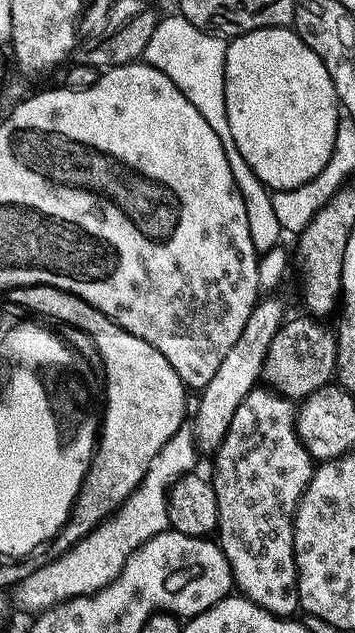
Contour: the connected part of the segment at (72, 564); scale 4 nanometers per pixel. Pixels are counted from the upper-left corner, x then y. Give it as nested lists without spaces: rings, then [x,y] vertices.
[[[187,420],[175,432],[175,436],[167,440],[163,452],[159,452],[159,456],[151,460],[151,468],[143,484],[135,488],[133,495],[118,508],[109,521],[82,540],[70,554],[64,554],[61,559],[41,568],[16,587],[18,604],[25,610],[34,610],[34,615],[40,616],[47,610],[54,610],[62,602],[70,602],[72,598],[86,598],[110,586],[123,572],[127,560],[131,560],[131,556],[135,556],[135,552],[139,552],[143,544],[155,540],[155,536],[170,529],[169,491],[184,474],[194,473],[198,469],[197,458],[199,459],[199,451],[194,423]]]

